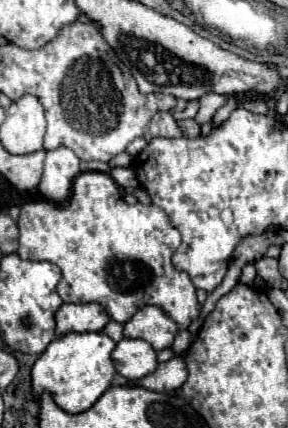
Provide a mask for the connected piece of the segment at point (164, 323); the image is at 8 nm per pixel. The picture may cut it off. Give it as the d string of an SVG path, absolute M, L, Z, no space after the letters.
M145 306L141 308L127 324L125 336L133 340L149 342L157 352L169 348L173 344L179 326L159 308L159 306Z

